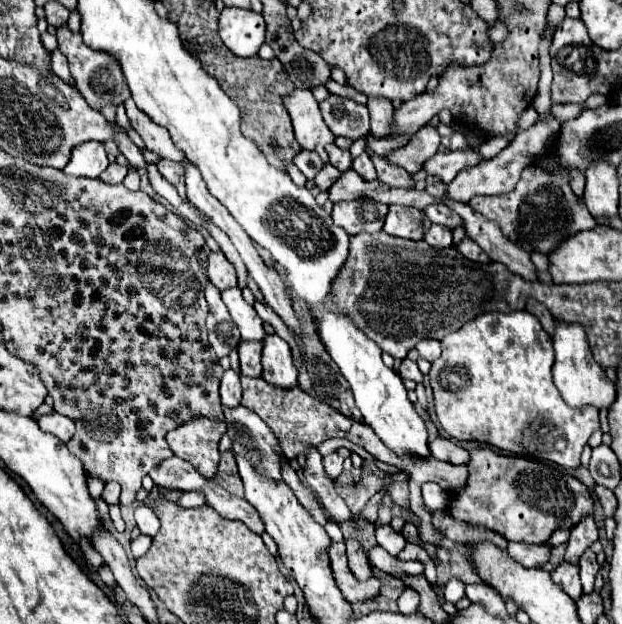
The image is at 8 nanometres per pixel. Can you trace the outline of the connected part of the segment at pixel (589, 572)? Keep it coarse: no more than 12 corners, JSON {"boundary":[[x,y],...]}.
{"boundary":[[591,550],[579,560],[583,594],[593,592],[599,564]]}

